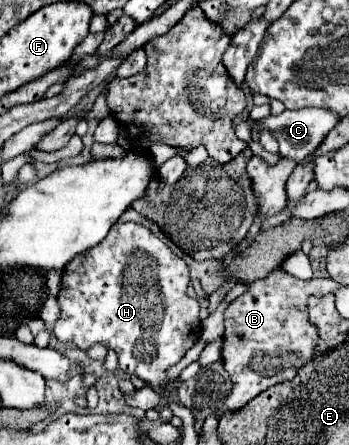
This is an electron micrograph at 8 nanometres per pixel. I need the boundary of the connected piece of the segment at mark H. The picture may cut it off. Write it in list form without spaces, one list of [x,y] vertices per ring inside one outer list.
[[[116,222],[114,228],[110,230],[110,236],[106,236],[106,240],[102,240],[102,244],[98,244],[98,248],[92,248],[90,252],[84,252],[82,256],[76,256],[70,264],[66,264],[66,268],[62,270],[62,284],[60,284],[60,292],[58,292],[58,304],[60,304],[60,316],[52,328],[54,336],[62,342],[62,344],[74,344],[80,350],[88,350],[94,344],[102,344],[106,350],[114,350],[120,362],[122,372],[126,372],[128,376],[138,376],[140,380],[144,380],[146,384],[152,386],[166,386],[166,370],[170,366],[174,366],[176,362],[180,362],[184,358],[184,354],[188,352],[188,348],[194,346],[194,342],[200,338],[200,305],[198,300],[188,296],[188,284],[190,284],[190,272],[188,266],[182,258],[178,258],[158,236],[154,236],[146,226],[136,224],[136,222]]]

